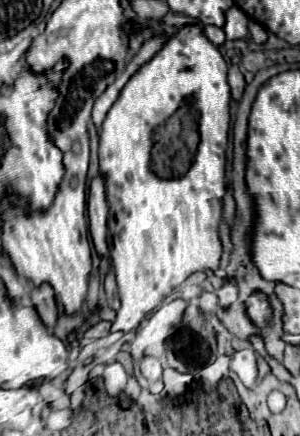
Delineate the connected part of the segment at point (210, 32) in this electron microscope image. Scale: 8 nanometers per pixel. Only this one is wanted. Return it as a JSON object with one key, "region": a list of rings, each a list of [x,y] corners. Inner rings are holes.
{"region":[[[203,26],[205,36],[215,45],[219,46],[225,42],[225,34],[222,28],[216,26]]]}

